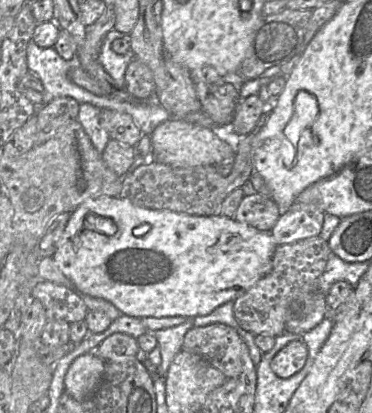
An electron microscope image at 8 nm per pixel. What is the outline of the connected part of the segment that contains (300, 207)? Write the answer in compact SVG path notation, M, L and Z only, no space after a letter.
M294 202L283 214L280 214L275 226L271 230L271 235L278 246L294 243L303 239L320 236L324 212L313 204Z

